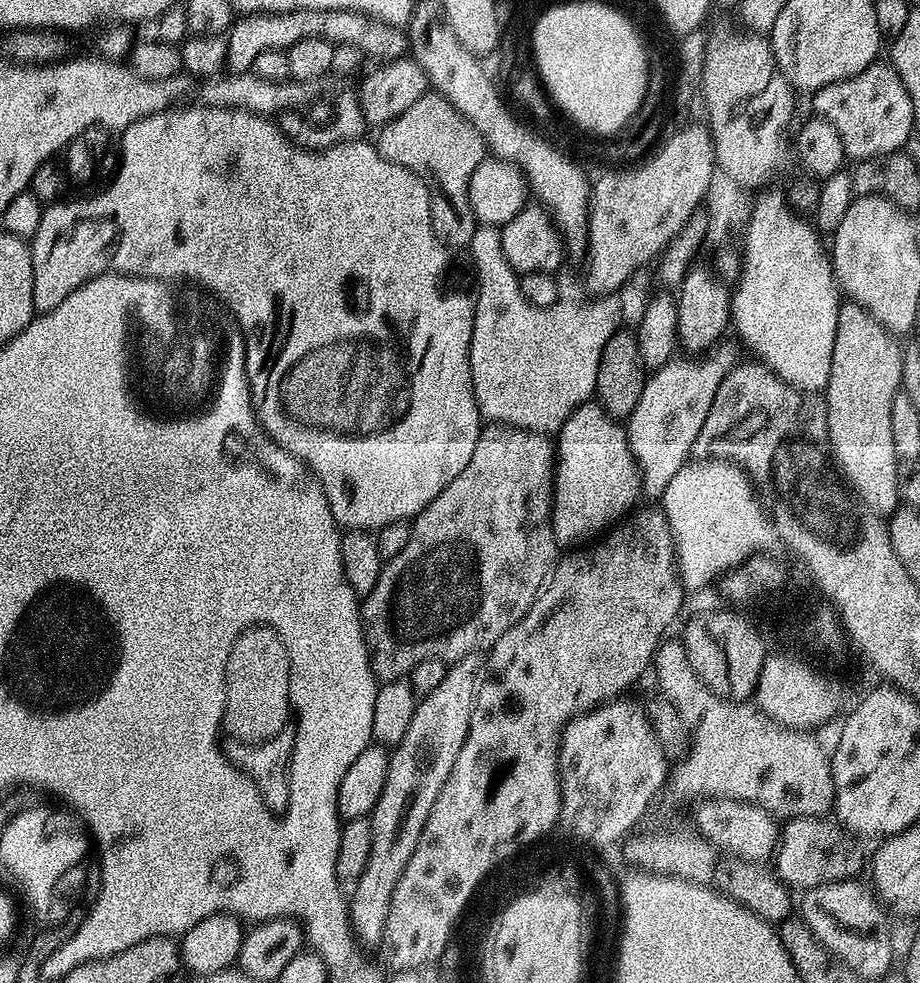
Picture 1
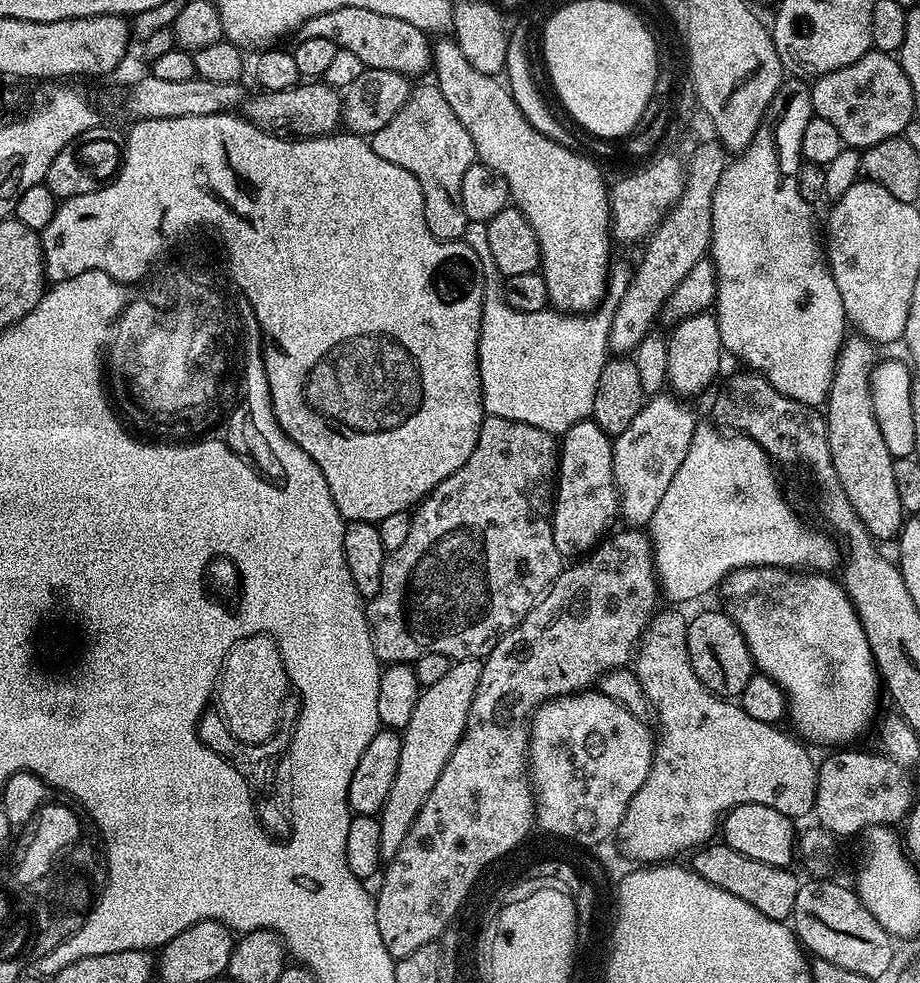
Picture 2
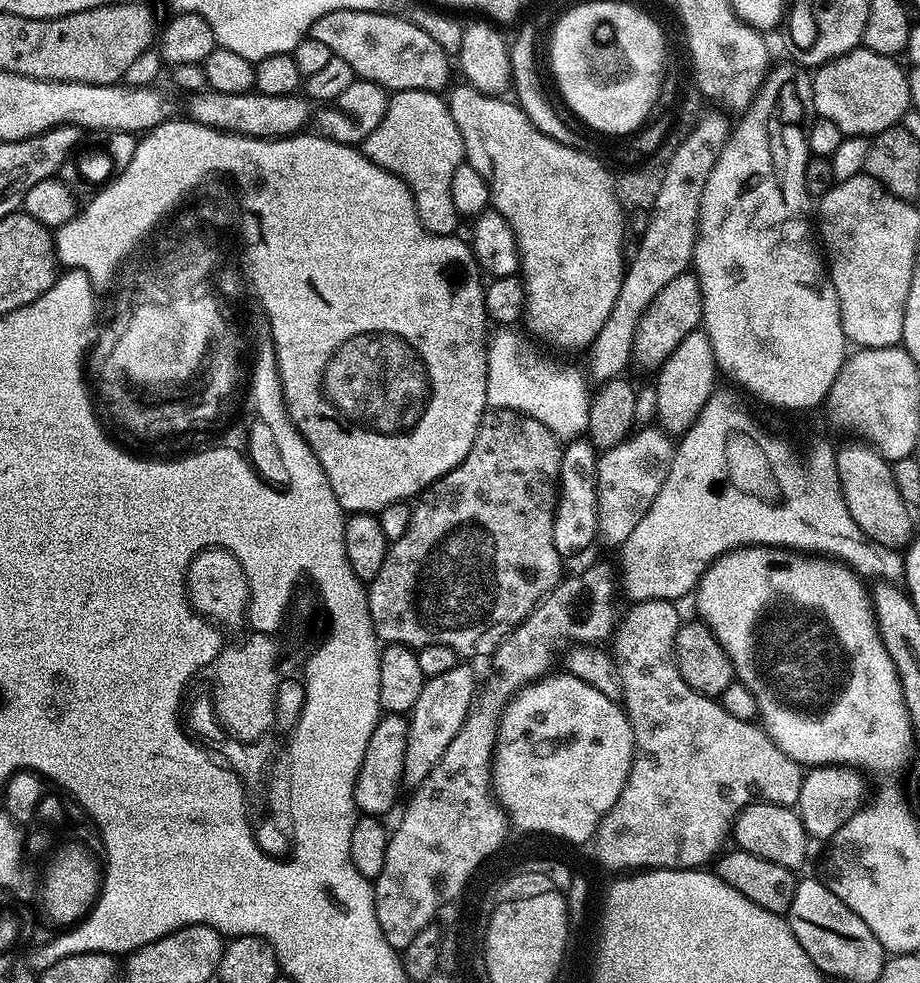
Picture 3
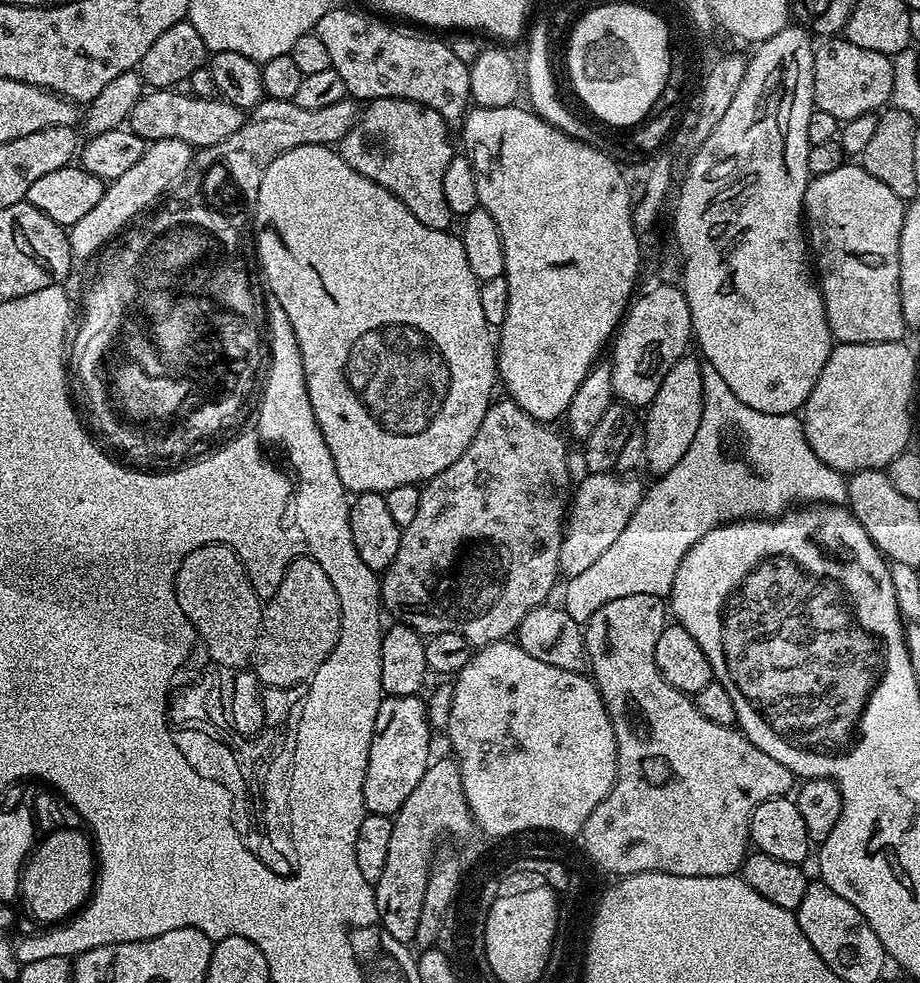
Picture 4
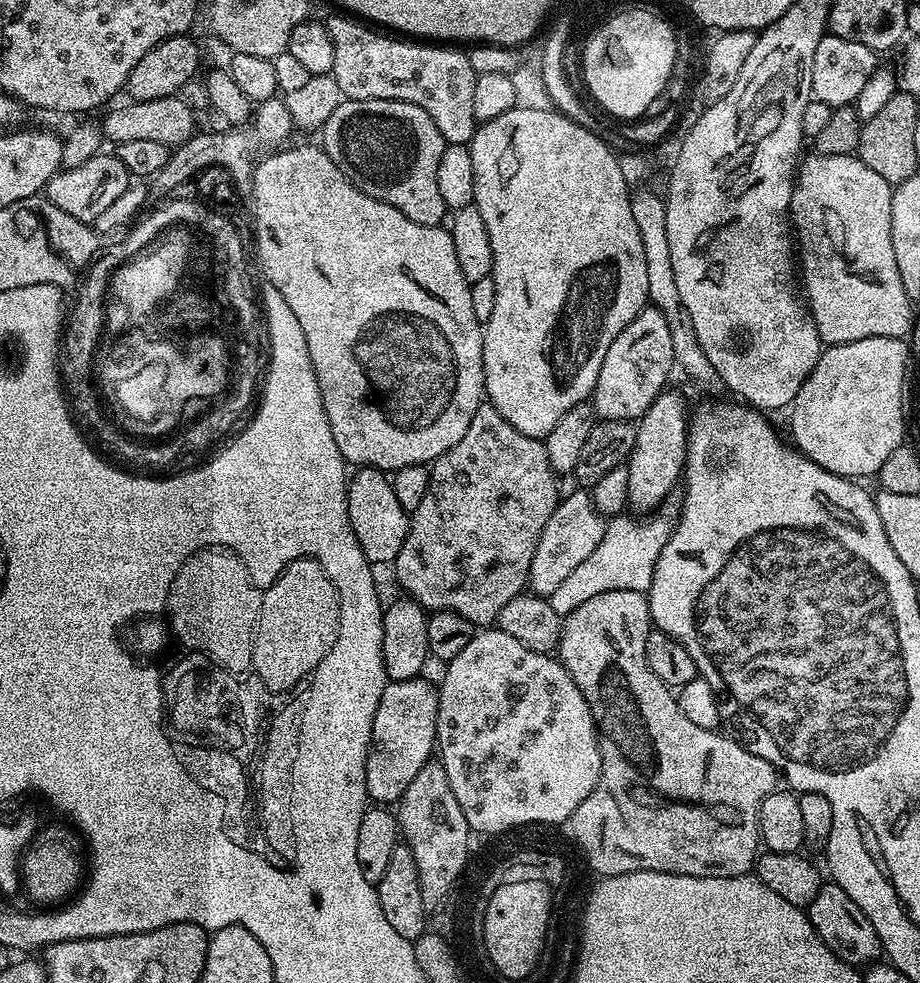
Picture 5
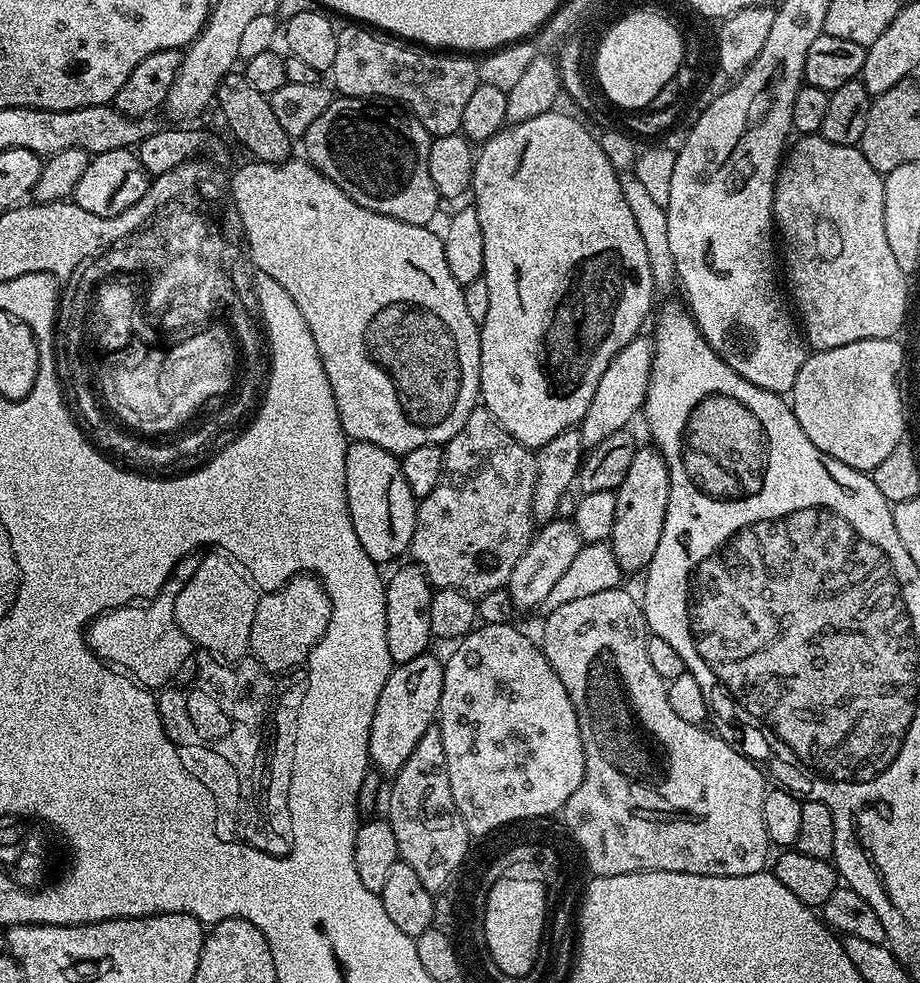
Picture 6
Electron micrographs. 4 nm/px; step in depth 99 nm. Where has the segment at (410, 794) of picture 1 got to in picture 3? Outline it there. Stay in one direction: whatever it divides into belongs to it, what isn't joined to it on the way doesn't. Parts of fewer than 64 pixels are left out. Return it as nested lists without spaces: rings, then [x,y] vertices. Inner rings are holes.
[[[458,662],[454,670],[446,670],[446,674],[438,674],[425,679],[422,694],[418,694],[418,702],[414,702],[408,722],[408,746],[404,759],[404,784],[415,786],[420,784],[434,770],[438,758],[446,754],[446,746],[454,742],[454,734],[462,730],[468,717],[468,711],[478,695],[476,676],[467,668],[467,663]]]

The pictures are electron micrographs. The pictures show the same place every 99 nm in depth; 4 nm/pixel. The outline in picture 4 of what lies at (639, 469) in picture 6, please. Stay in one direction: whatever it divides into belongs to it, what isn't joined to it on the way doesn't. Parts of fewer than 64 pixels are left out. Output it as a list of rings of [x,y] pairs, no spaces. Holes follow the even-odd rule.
[[[685,354],[681,356],[679,360],[674,362],[674,366],[670,366],[670,370],[666,374],[666,378],[662,378],[662,386],[658,386],[658,394],[654,394],[651,404],[649,404],[646,409],[646,415],[648,415],[648,417],[646,417],[645,420],[643,417],[642,420],[642,429],[645,434],[645,452],[643,463],[646,465],[646,468],[648,466],[650,471],[656,472],[655,474],[663,474],[665,472],[669,472],[670,470],[674,470],[674,465],[682,459],[682,454],[686,454],[686,450],[690,450],[690,442],[694,442],[694,434],[698,434],[698,422],[702,422],[704,395],[702,394],[702,374],[700,373],[701,361],[697,359],[695,355],[693,356],[694,357],[692,357],[692,354]]]

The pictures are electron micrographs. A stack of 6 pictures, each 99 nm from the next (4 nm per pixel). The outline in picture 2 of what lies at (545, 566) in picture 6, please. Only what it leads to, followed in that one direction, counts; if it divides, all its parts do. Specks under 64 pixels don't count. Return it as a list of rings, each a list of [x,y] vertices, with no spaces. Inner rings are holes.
[[[672,394],[653,396],[644,405],[644,409],[626,426],[621,436],[615,437],[612,445],[613,482],[618,489],[618,512],[624,515],[625,525],[644,526],[649,523],[658,510],[658,502],[666,494],[670,482],[674,482],[674,474],[678,474],[678,466],[682,466],[682,458],[686,458],[686,450],[690,450],[690,438],[694,434],[698,417],[687,408],[683,399]]]

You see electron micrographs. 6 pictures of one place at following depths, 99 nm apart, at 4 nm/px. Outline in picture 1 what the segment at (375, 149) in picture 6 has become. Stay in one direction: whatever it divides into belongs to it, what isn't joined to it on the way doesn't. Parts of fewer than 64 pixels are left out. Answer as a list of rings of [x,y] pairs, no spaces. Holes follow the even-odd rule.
[[[429,94],[418,98],[410,110],[398,114],[379,132],[375,148],[390,162],[422,178],[430,194],[436,237],[453,250],[467,249],[478,227],[474,210],[470,210],[470,174],[486,158],[486,145],[478,130],[446,97]]]

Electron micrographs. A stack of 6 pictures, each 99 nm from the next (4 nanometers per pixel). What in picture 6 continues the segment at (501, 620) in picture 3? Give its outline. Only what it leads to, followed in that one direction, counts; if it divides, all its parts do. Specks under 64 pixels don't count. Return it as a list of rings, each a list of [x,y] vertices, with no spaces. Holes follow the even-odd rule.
[[[477,406],[462,422],[462,430],[454,434],[444,449],[444,472],[440,480],[419,501],[416,510],[416,525],[412,535],[410,556],[428,575],[433,589],[453,588],[465,592],[467,596],[491,597],[507,585],[518,558],[528,548],[534,535],[532,519],[532,499],[536,481],[536,458],[533,449],[522,446],[490,414],[490,410]]]

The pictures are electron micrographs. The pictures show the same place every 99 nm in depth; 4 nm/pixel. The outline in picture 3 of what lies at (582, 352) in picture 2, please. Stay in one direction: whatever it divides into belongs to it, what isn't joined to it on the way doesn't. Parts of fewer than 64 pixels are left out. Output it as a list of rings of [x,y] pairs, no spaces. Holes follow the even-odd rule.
[[[500,330],[491,337],[488,346],[488,377],[486,394],[492,408],[509,408],[524,412],[542,422],[561,442],[579,441],[588,430],[589,381],[576,368],[560,368],[548,364],[528,364],[520,349],[515,331]]]

